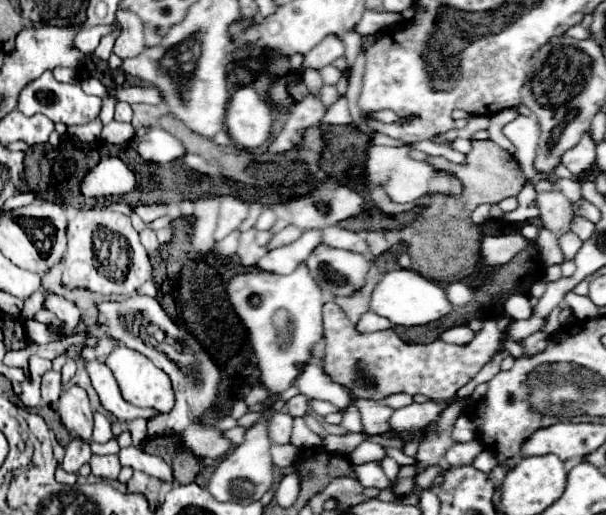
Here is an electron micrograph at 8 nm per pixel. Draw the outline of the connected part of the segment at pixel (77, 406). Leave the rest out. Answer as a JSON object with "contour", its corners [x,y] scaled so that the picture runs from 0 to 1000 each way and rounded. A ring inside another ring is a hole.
{"contour":[[[120,748],[101,763],[97,775],[97,806],[104,814],[104,825],[124,841],[127,849],[150,856],[150,833],[153,833],[153,798],[147,786],[144,759],[130,748]]]}

